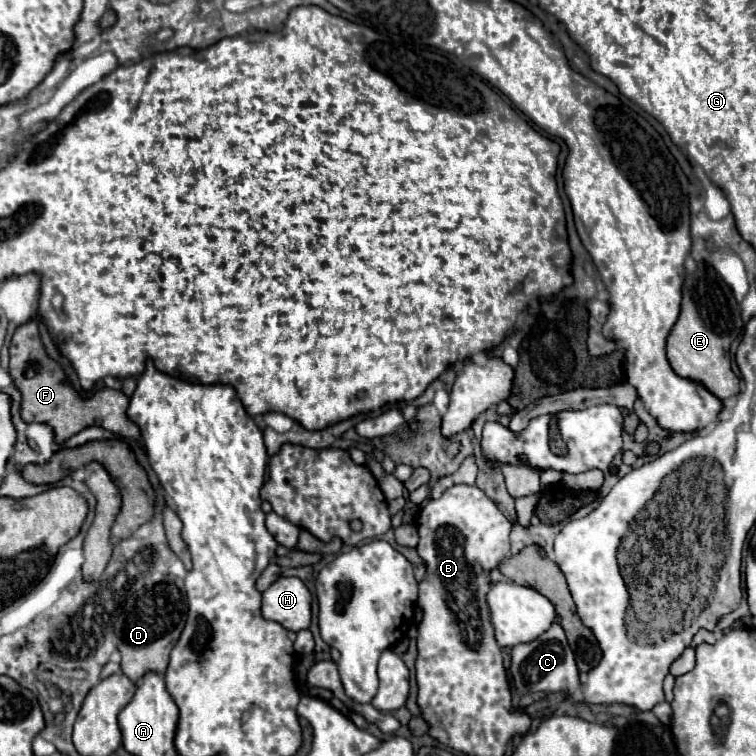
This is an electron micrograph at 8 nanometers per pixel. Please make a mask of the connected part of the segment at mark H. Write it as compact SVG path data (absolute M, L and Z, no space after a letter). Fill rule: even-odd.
M279 577L263 593L263 617L281 623L289 631L309 629L311 593L297 577Z

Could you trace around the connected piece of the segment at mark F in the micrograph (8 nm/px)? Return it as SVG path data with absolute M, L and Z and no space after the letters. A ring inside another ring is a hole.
M27 321L25 325L17 327L11 343L9 373L23 395L23 403L21 403L23 421L25 423L43 421L51 425L59 443L63 443L65 439L69 439L71 435L79 433L89 425L101 425L103 429L109 429L121 437L133 437L133 439L139 437L137 425L127 417L129 397L123 391L115 391L107 387L95 391L89 397L83 397L71 383L65 381L63 367L51 357L47 357L47 351L41 343L39 327L35 321Z

